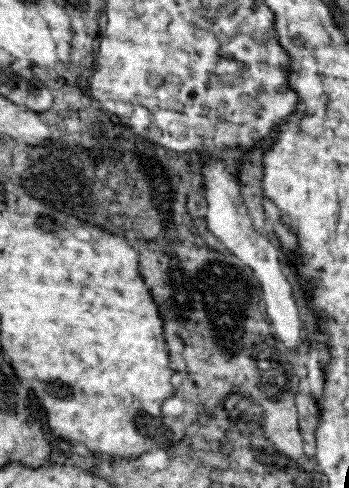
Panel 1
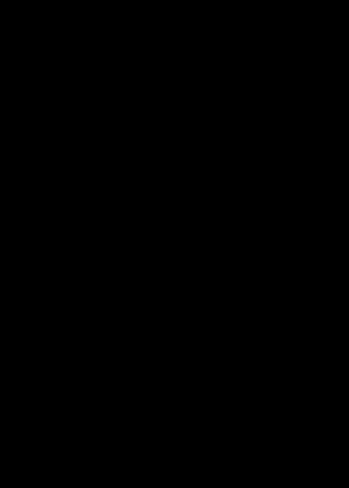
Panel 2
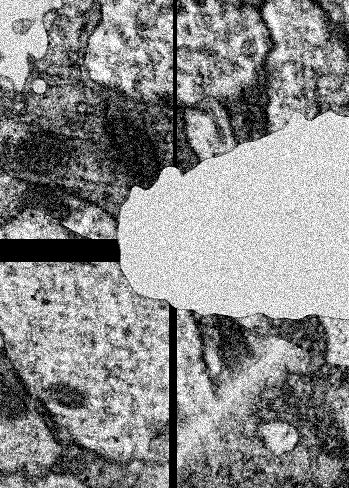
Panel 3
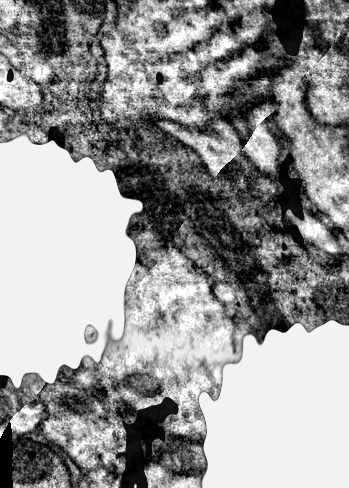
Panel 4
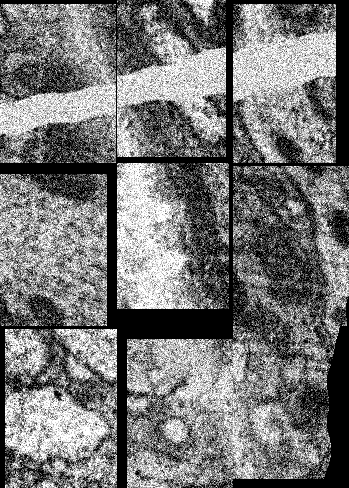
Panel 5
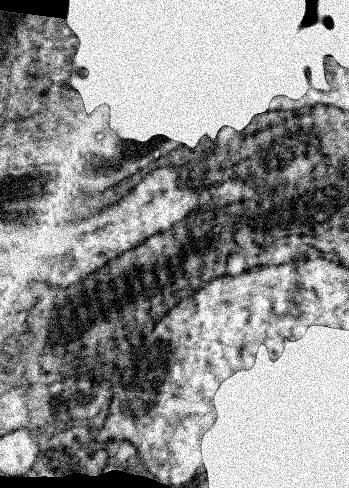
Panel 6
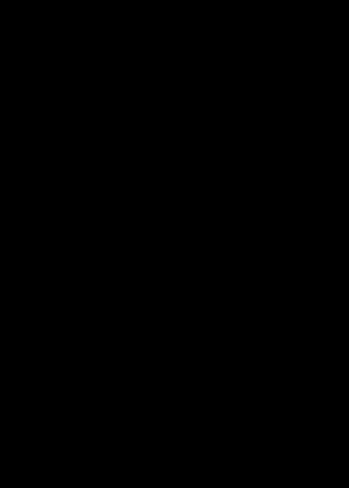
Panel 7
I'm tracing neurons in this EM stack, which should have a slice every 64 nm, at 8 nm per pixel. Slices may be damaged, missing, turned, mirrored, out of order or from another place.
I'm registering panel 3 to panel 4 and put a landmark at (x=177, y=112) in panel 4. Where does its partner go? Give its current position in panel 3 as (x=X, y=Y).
(x=163, y=72)

